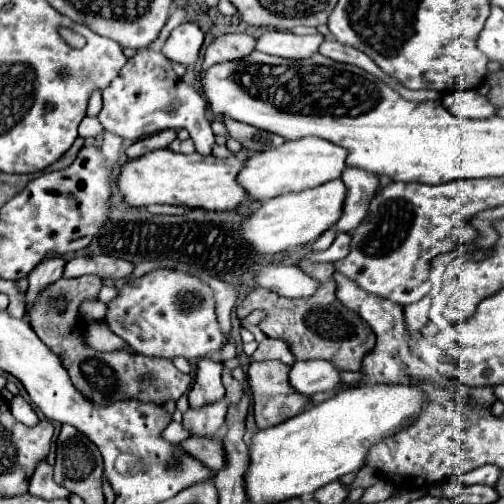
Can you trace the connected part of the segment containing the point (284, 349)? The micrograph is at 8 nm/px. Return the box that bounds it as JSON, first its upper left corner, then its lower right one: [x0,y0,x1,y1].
[251,338,295,366]

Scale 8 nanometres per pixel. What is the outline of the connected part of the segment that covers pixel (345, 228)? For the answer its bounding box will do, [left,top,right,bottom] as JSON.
[335,168,379,232]

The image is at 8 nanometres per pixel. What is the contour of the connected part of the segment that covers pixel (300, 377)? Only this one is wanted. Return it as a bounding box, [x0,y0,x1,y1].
[289,360,339,396]

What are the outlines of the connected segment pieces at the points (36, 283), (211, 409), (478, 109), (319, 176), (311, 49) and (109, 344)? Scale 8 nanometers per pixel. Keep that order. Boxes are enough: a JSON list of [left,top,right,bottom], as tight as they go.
[[27,256,67,304],[183,400,227,436],[441,89,495,118],[237,138,347,202],[255,30,325,58],[85,322,133,352]]

